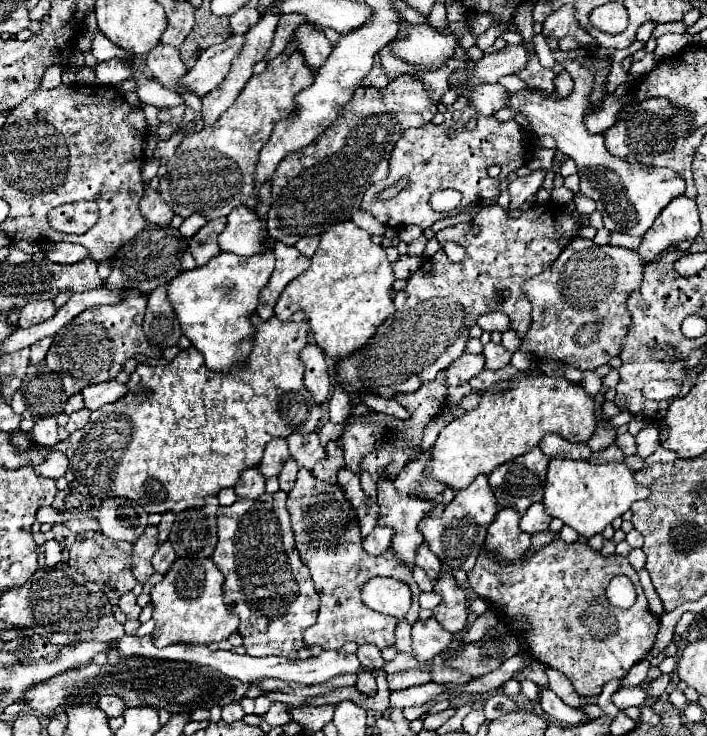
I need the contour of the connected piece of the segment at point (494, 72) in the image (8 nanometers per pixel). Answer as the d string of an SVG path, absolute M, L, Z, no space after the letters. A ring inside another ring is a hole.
M506 45L502 51L492 55L484 55L476 69L470 73L470 81L492 81L496 83L502 75L518 73L528 63L528 47L526 45Z

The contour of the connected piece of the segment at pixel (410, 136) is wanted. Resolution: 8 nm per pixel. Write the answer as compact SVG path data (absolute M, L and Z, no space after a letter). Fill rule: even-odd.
M458 97L458 101L446 109L444 117L446 119L440 125L426 123L418 129L408 129L402 133L402 137L398 139L398 143L392 151L390 175L366 191L366 195L360 203L362 211L368 211L380 223L394 227L394 229L404 227L404 225L418 225L422 229L428 229L434 225L434 221L438 221L442 217L458 215L464 207L468 207L472 203L480 203L484 199L494 199L500 195L500 179L488 177L490 165L500 165L504 171L504 177L508 173L520 169L522 165L526 165L526 159L530 157L530 147L526 143L524 131L520 129L520 125L516 121L500 123L494 117L474 115L472 107L464 101L464 97ZM472 117L476 117L476 121L478 121L478 127L474 131L466 129L466 123ZM448 129L454 131L454 137L446 135ZM402 177L410 177L410 185L404 191L400 191L396 197L386 199L386 201L376 197L380 191L394 185ZM438 189L460 191L462 193L460 205L450 213L434 211L430 207L430 195Z

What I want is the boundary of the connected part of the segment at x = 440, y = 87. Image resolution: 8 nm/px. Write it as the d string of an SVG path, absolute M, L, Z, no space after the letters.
M448 61L448 69L436 69L436 73L418 73L416 77L424 83L424 87L426 89L430 89L432 91L432 101L434 103L440 103L440 99L442 99L442 95L448 91L448 73L452 73L452 69L456 69L456 67L460 67L460 65L464 65L464 63L460 63L460 61Z

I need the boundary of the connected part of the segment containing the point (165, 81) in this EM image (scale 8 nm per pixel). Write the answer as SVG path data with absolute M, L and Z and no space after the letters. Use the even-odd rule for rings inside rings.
M156 45L146 57L146 65L152 71L152 75L156 77L156 81L160 81L164 87L176 89L178 93L186 91L176 85L176 79L186 73L186 65L182 63L180 51L176 47Z

